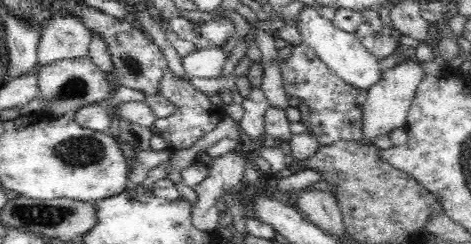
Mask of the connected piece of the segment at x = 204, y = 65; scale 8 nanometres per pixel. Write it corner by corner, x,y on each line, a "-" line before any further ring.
202,48
181,58
182,67
188,75
201,79
219,78
226,61
222,48

